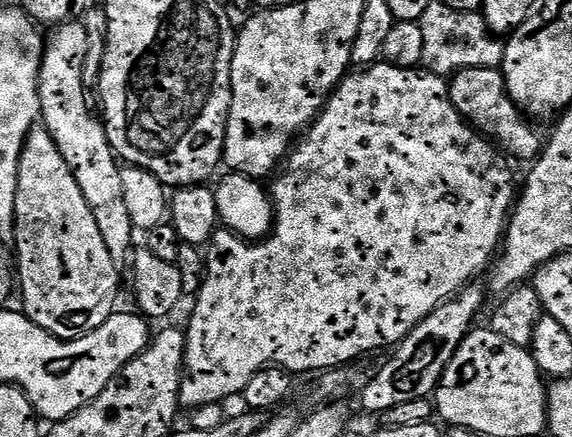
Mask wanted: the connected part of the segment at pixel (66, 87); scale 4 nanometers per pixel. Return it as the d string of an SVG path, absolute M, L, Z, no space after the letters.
M83 21L65 22L53 29L46 38L44 63L40 69L40 116L44 129L50 132L54 144L58 144L58 152L62 152L62 160L70 164L74 172L74 180L78 180L78 188L82 188L82 196L86 196L86 204L90 204L90 212L94 212L94 221L98 224L98 232L102 232L102 241L110 252L110 260L124 264L133 257L132 234L134 227L130 220L130 212L126 209L126 196L122 193L121 167L112 145L108 142L108 131L101 119L92 115L88 107L88 90L84 87L84 74L88 65L88 33Z

